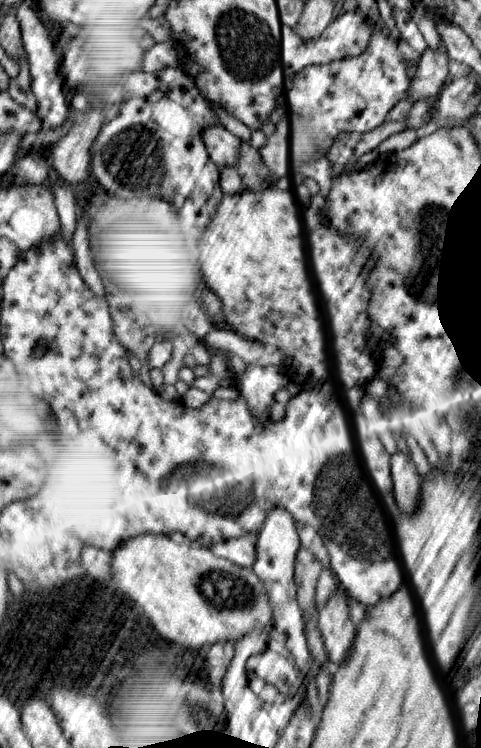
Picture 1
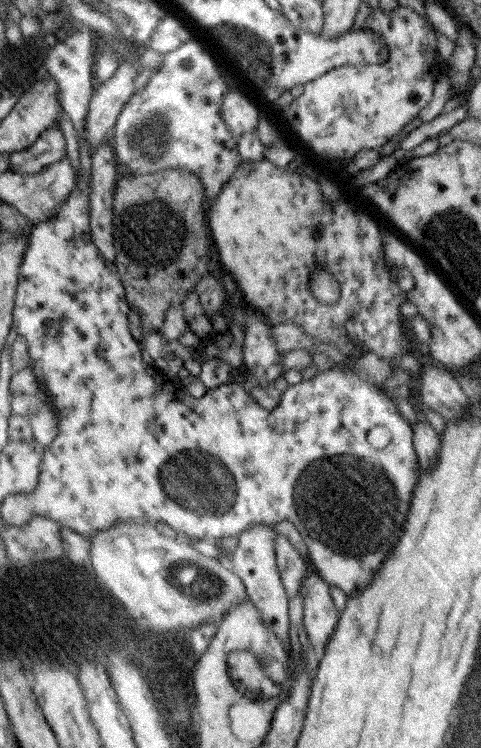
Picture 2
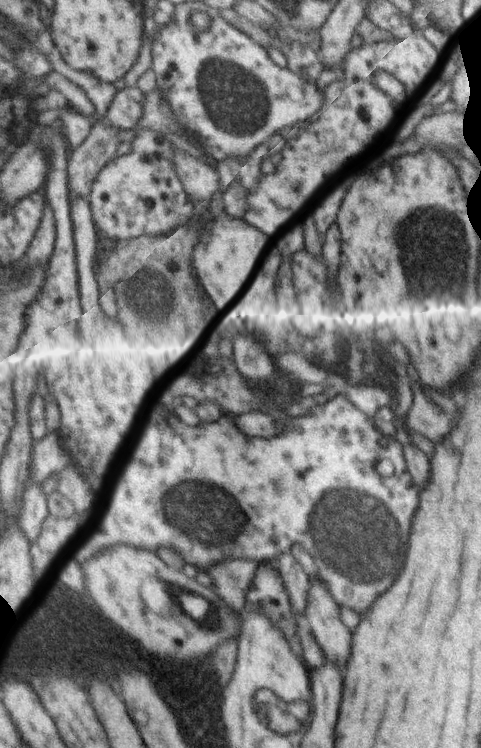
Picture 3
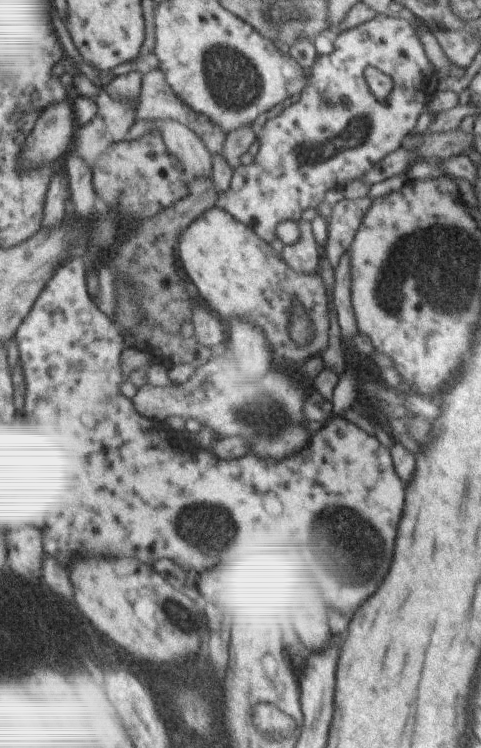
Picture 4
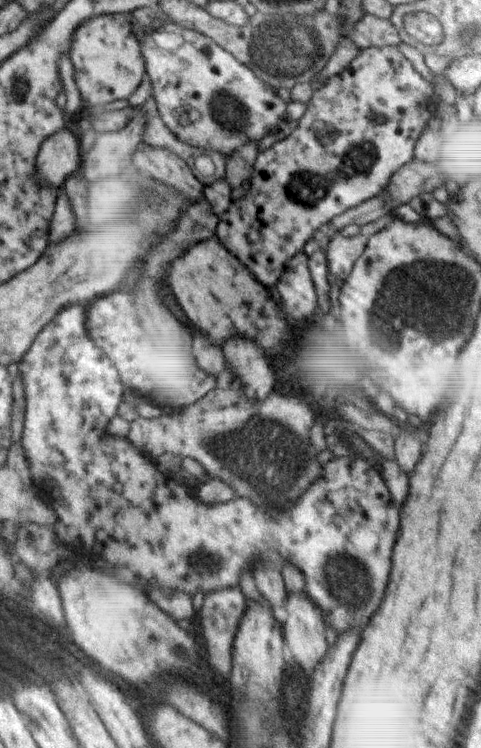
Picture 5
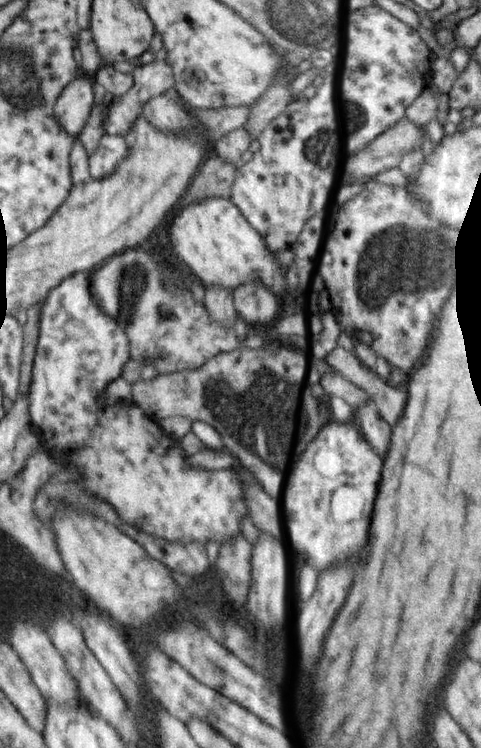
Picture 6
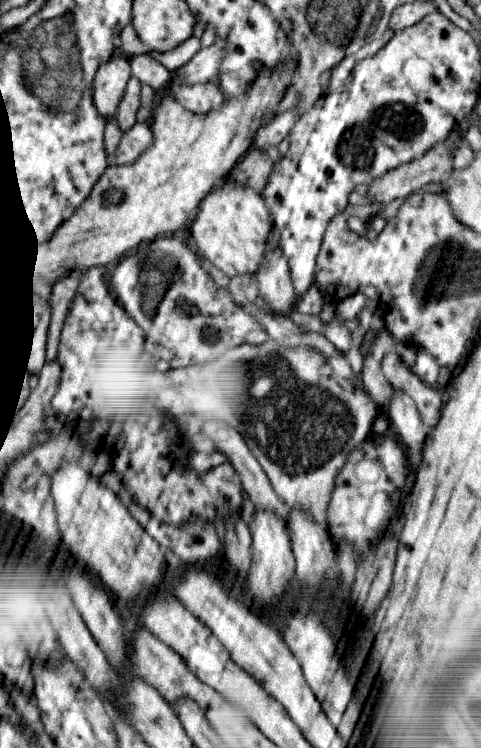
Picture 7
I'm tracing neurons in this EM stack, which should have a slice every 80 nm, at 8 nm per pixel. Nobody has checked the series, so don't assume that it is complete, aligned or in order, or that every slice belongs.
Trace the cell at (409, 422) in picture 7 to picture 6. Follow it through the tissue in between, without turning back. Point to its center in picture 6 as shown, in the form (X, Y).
(377, 432)

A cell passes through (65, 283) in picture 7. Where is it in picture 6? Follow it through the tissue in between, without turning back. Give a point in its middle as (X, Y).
(30, 329)

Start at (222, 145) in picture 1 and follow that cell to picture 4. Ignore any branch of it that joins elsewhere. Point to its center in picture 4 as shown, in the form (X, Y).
(196, 159)

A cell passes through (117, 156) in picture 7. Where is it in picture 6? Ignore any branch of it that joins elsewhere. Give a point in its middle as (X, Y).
(111, 150)

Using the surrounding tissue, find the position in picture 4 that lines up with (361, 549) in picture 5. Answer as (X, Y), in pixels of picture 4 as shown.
(361, 513)

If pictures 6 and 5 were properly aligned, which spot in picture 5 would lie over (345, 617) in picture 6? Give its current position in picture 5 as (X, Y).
(364, 654)

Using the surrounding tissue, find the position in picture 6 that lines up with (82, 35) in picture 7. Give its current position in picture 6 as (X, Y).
(45, 45)

